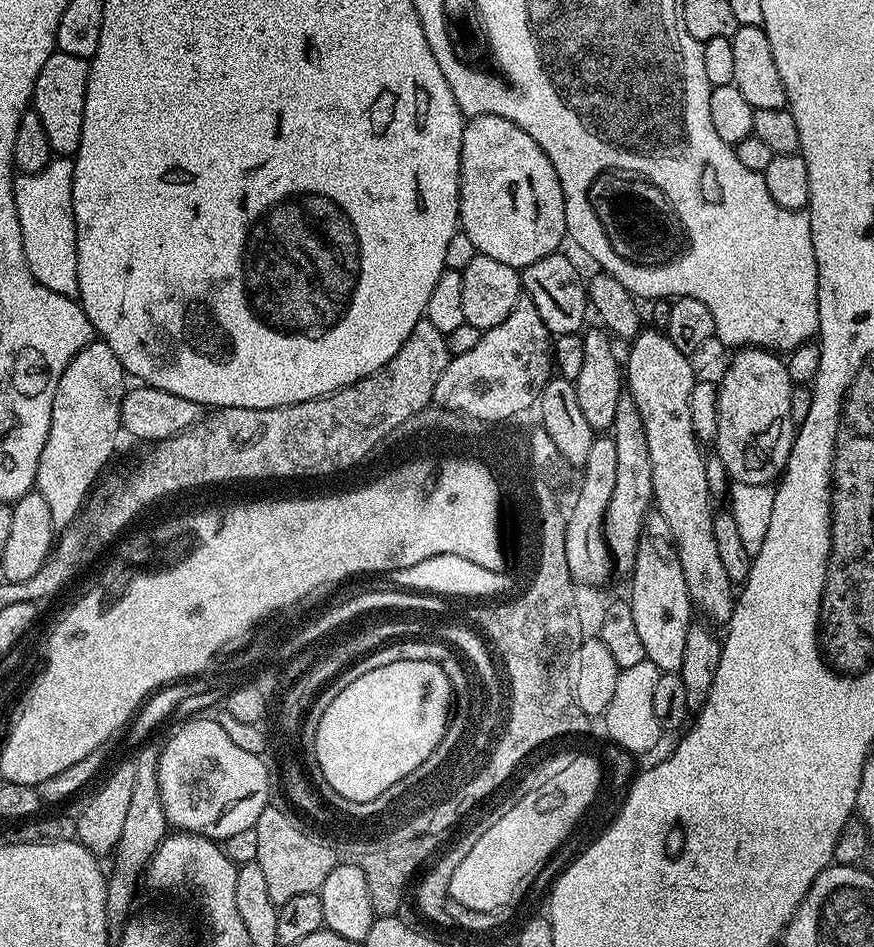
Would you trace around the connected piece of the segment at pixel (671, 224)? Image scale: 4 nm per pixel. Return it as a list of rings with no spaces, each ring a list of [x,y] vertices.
[[[624,173],[621,177],[616,176],[614,184],[606,184],[606,182],[594,182],[593,191],[595,192],[595,202],[598,204],[598,223],[602,226],[602,234],[606,237],[606,242],[613,248],[613,253],[619,260],[624,260],[624,264],[628,264],[628,268],[644,268],[649,266],[650,270],[663,269],[668,270],[673,264],[681,263],[685,256],[688,256],[691,251],[691,237],[694,228],[690,223],[686,222],[685,216],[682,215],[682,206],[678,206],[678,202],[672,200],[668,196],[666,189],[662,186],[662,182],[650,182],[646,188],[632,188],[632,178]]]

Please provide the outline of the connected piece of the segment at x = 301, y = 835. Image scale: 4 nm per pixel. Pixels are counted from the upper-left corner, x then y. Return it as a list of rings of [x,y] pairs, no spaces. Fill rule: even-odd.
[[[267,806],[262,814],[258,814],[255,836],[254,862],[262,866],[268,894],[277,906],[290,902],[290,898],[298,894],[319,892],[322,882],[326,882],[326,874],[330,874],[330,870],[334,870],[338,863],[337,853],[332,853],[333,849],[327,843],[308,838],[303,827],[299,828],[282,809],[274,806]]]

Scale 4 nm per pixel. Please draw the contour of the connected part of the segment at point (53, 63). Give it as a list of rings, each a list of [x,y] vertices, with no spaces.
[[[57,50],[50,58],[46,58],[46,66],[42,66],[38,74],[30,104],[46,130],[48,145],[52,147],[53,153],[74,154],[78,150],[89,67],[89,61]]]

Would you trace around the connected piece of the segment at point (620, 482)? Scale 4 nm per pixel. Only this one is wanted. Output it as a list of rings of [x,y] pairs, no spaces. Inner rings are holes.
[[[622,394],[618,398],[610,435],[614,440],[618,470],[615,471],[615,487],[610,497],[609,508],[605,511],[603,534],[615,571],[628,574],[634,566],[640,532],[644,528],[644,519],[648,517],[654,501],[652,499],[650,446],[646,446],[646,426],[642,426],[642,414],[638,414],[638,406],[634,406],[632,397],[627,394]]]

